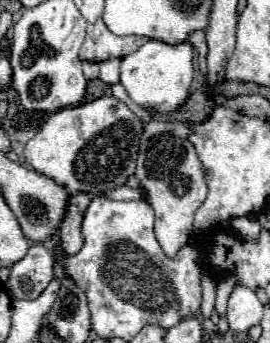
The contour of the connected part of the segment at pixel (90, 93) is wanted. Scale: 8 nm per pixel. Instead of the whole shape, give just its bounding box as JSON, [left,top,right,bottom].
[84,80,110,102]

